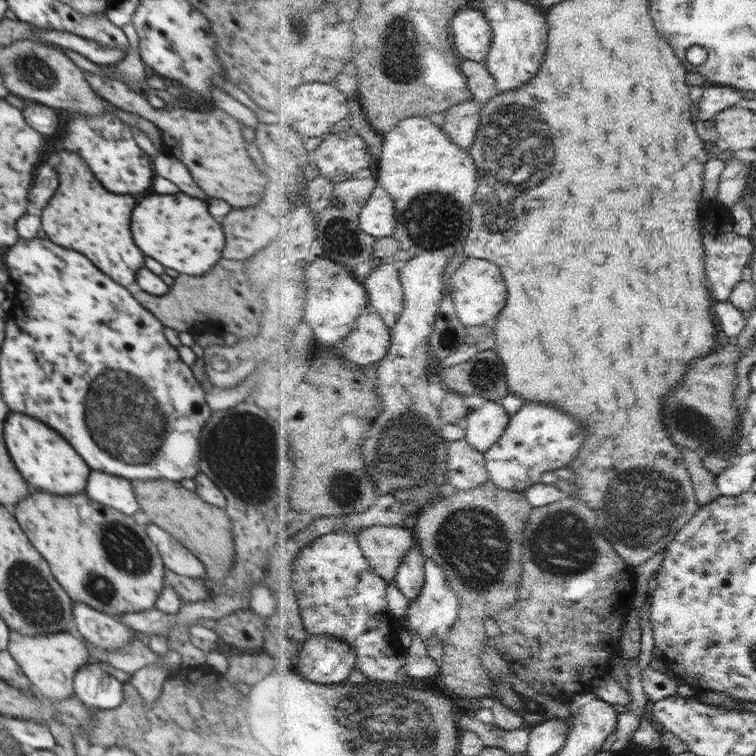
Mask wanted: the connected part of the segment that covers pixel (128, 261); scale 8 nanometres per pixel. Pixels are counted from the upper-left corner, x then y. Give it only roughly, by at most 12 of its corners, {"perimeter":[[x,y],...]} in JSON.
{"perimeter":[[74,152],[42,212],[58,246],[136,283],[134,198],[104,190]]}

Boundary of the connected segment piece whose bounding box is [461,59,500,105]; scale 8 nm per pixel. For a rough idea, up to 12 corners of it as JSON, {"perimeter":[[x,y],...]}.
{"perimeter":[[464,60],[474,100],[487,105],[500,92],[486,62]]}

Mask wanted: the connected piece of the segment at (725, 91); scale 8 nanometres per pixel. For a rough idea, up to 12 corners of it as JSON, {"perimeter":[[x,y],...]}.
{"perimeter":[[708,87],[700,102],[700,118],[716,122],[720,111],[745,102],[734,87]]}

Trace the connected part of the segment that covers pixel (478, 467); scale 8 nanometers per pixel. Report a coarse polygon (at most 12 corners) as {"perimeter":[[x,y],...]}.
{"perimeter":[[463,424],[444,425],[449,480],[470,490],[491,479]]}

